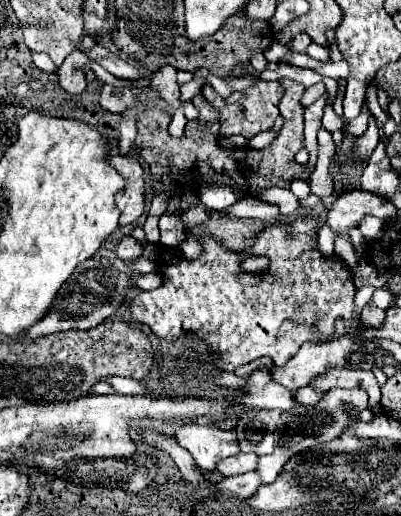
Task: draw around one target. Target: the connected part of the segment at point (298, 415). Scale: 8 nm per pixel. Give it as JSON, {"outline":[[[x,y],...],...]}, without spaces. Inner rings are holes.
{"outline":[[[330,390],[326,394],[326,398],[322,398],[316,406],[296,406],[288,412],[284,412],[280,416],[280,422],[278,422],[278,428],[276,428],[276,440],[278,440],[278,446],[274,449],[270,455],[263,455],[258,458],[258,466],[256,466],[256,472],[260,474],[260,480],[262,484],[272,484],[278,476],[278,472],[282,470],[284,462],[294,456],[300,450],[308,450],[308,448],[314,448],[316,444],[320,442],[326,442],[326,440],[332,440],[332,438],[338,438],[346,426],[348,426],[348,420],[352,416],[356,416],[354,412],[352,414],[346,414],[342,410],[342,404],[354,404],[358,410],[366,408],[368,406],[368,392],[366,390]]]}

